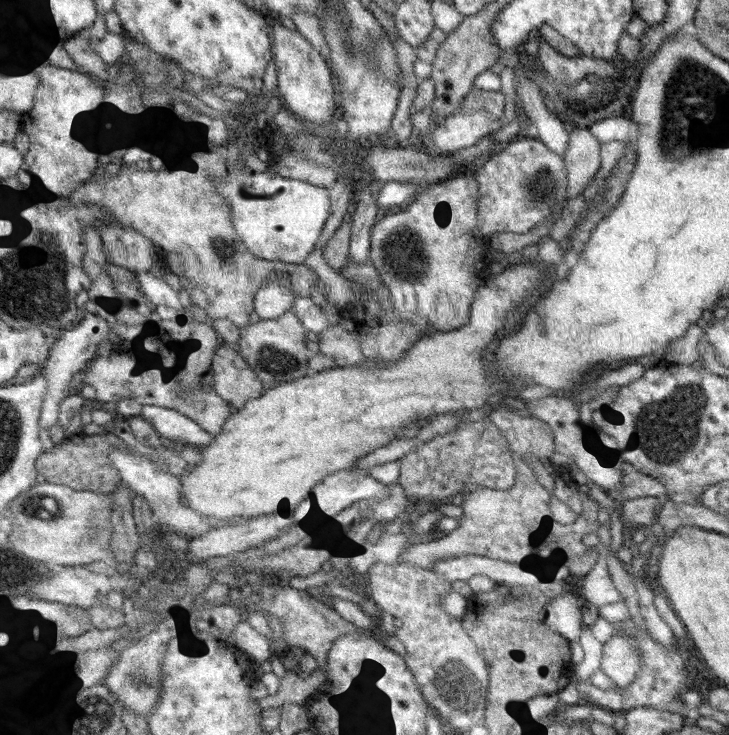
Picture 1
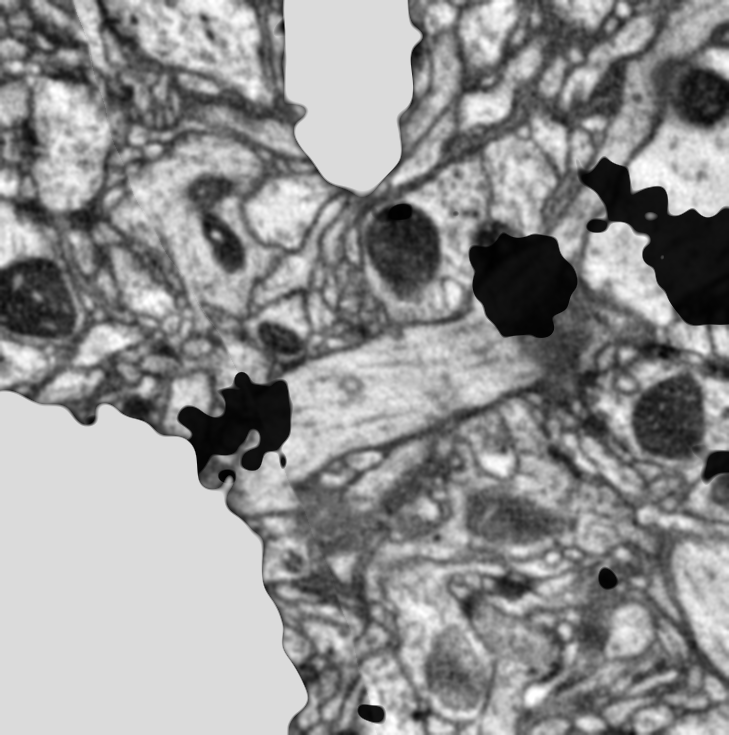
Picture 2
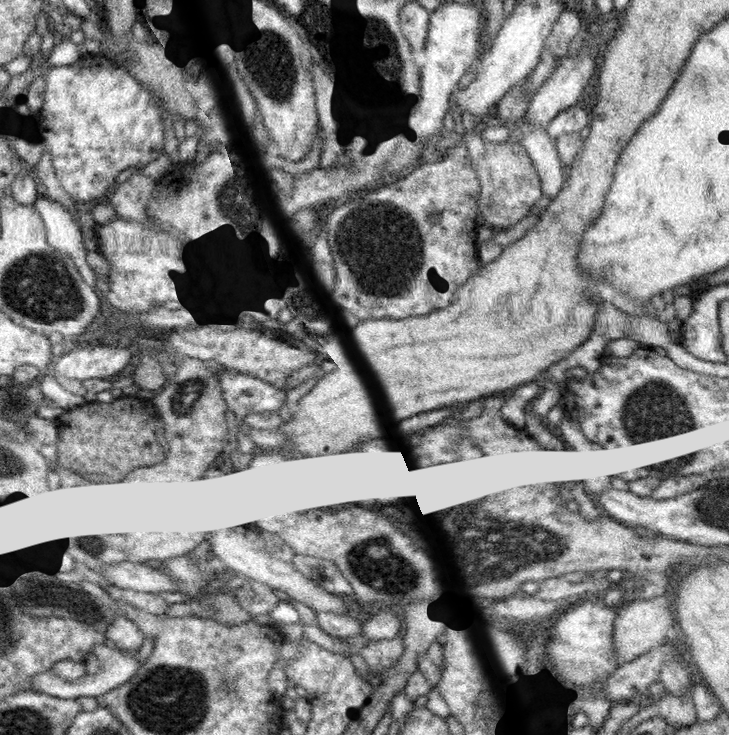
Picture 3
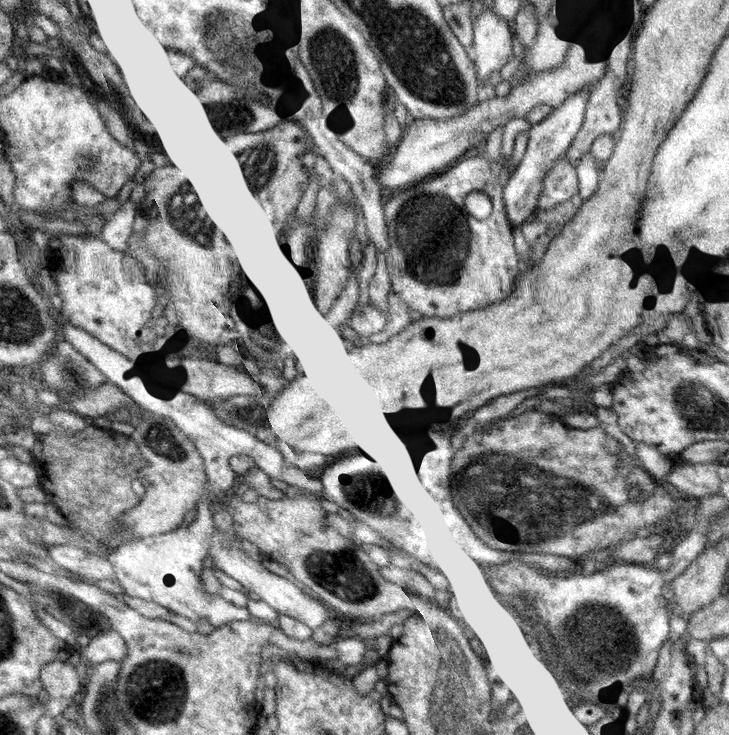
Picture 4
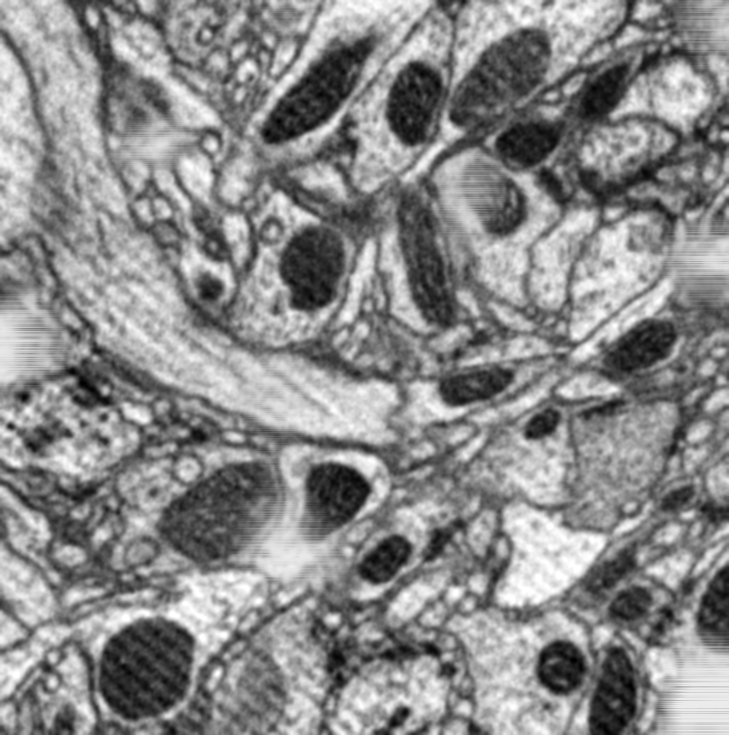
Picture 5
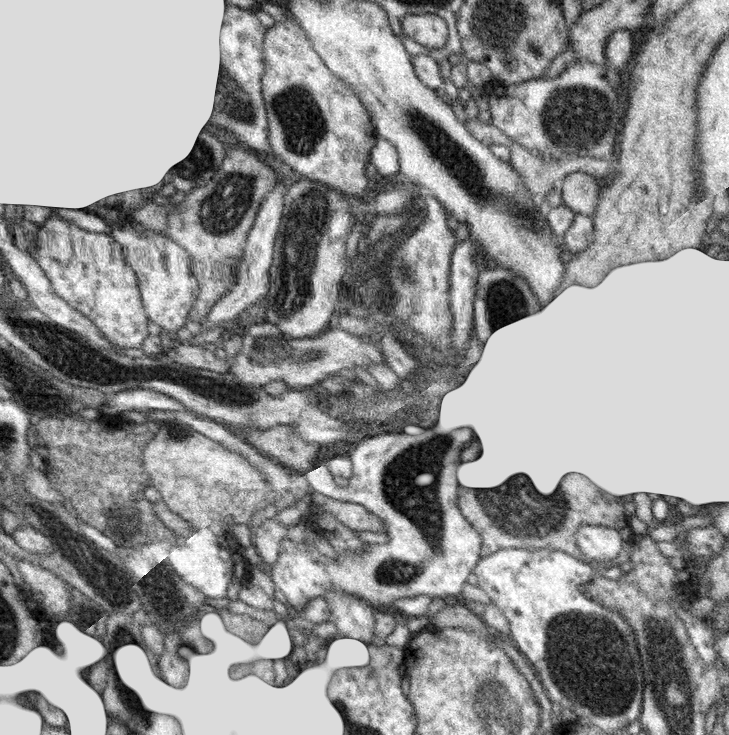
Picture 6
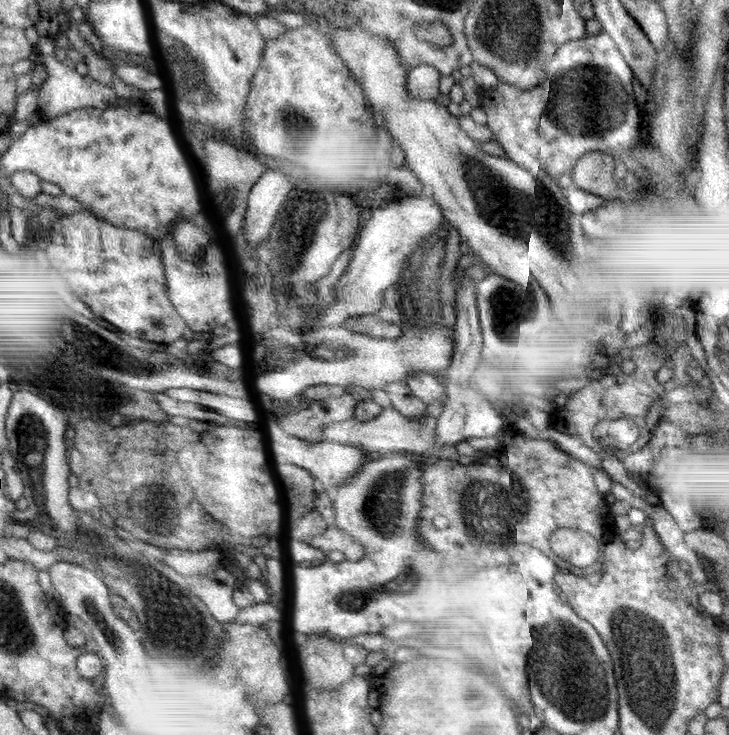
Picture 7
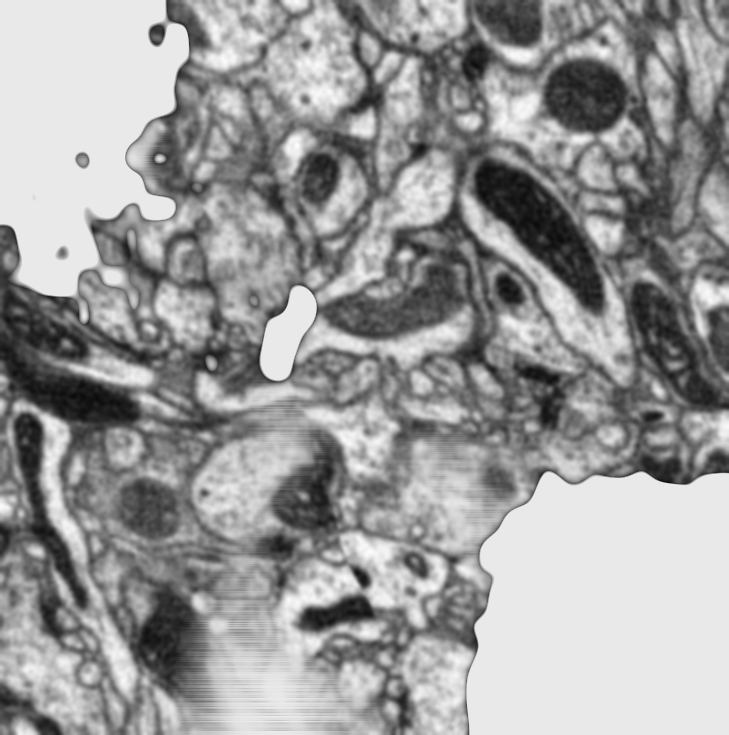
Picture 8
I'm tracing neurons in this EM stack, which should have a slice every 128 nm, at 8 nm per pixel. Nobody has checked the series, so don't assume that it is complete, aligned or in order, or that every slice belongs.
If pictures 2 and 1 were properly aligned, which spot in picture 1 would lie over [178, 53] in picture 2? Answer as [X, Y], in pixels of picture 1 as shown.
[183, 65]

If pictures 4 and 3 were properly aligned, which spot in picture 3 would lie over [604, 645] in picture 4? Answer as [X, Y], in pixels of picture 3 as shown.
[565, 679]

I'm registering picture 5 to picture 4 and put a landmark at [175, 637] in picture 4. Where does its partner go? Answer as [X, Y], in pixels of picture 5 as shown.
[549, 619]

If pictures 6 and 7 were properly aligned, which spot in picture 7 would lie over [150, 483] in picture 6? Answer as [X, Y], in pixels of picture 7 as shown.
[178, 480]

